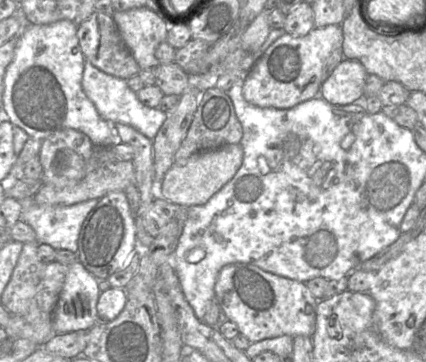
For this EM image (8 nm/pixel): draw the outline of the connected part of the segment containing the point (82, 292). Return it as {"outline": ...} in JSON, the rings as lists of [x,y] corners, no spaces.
{"outline":[[[80,262],[69,265],[65,282],[52,317],[54,334],[89,330],[95,326],[99,322],[97,303],[100,293],[97,278]]]}

